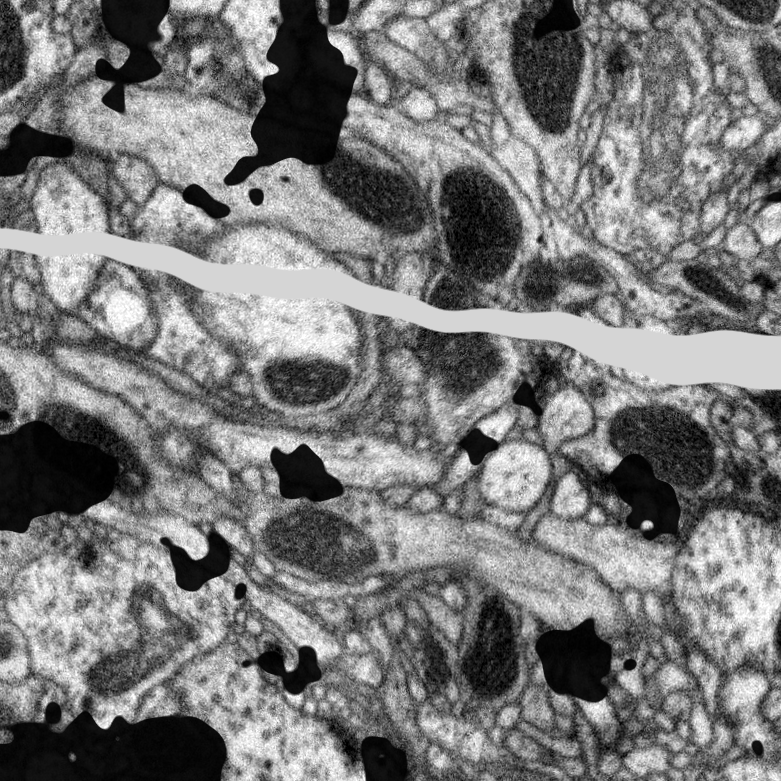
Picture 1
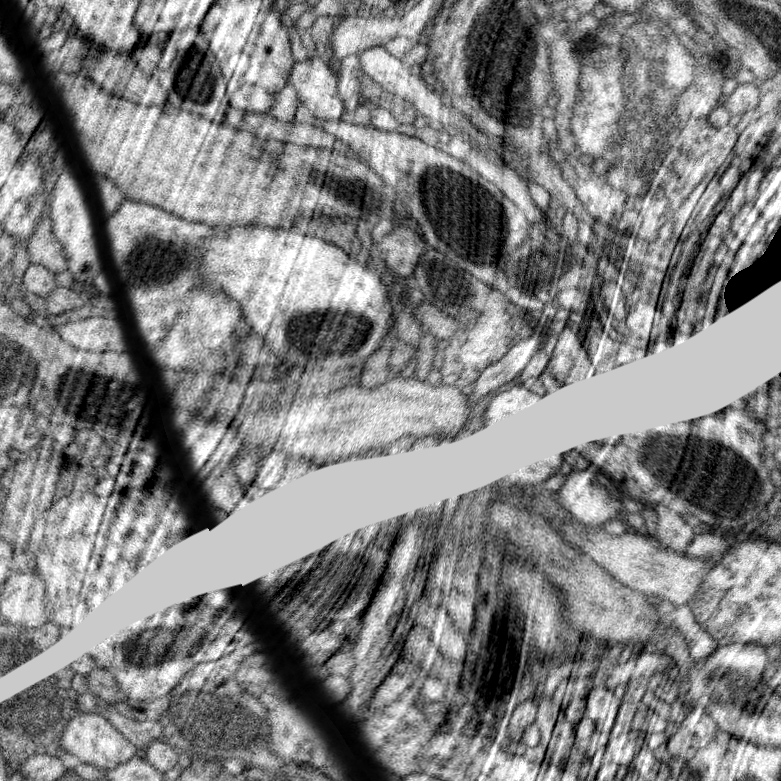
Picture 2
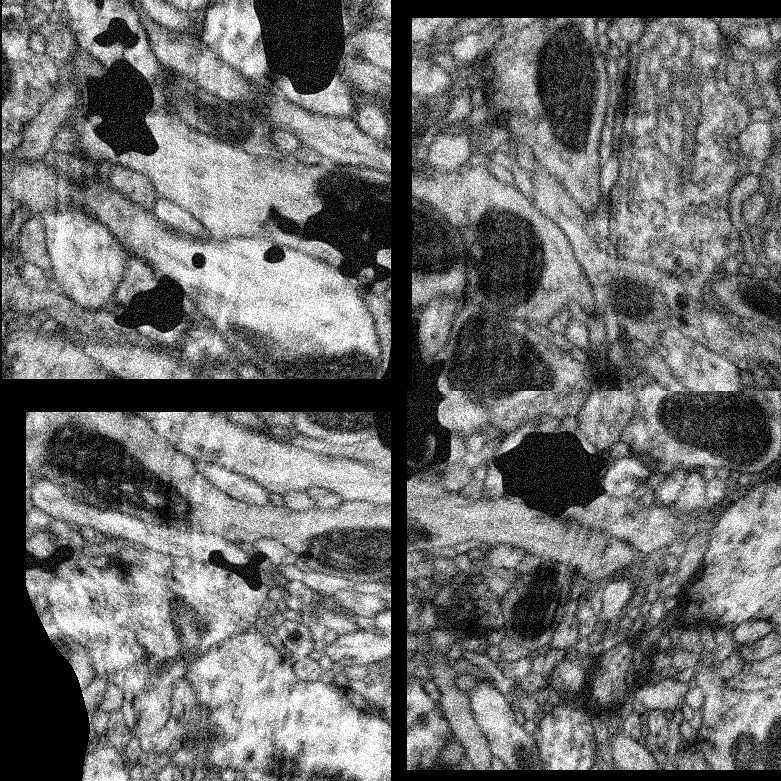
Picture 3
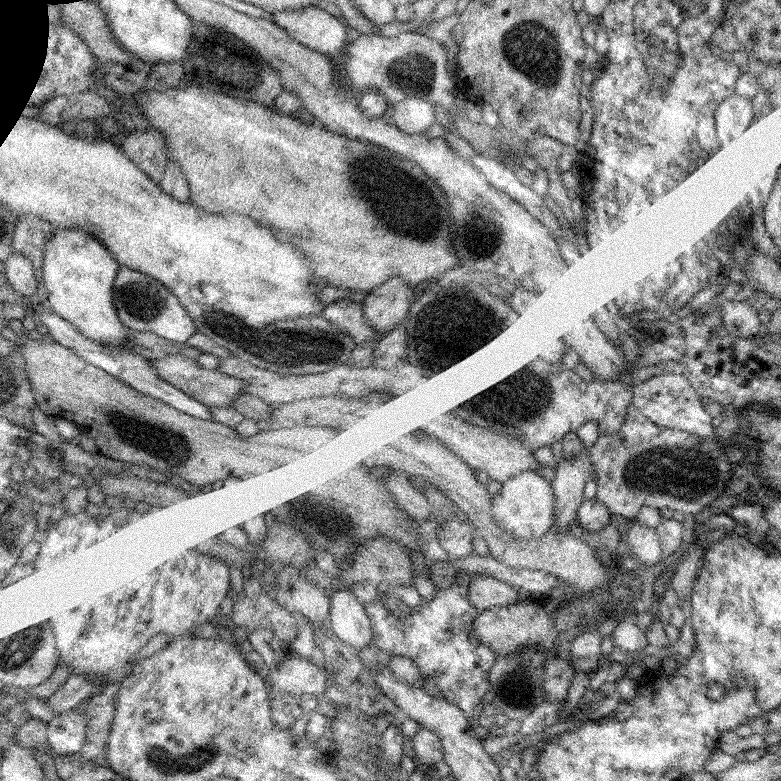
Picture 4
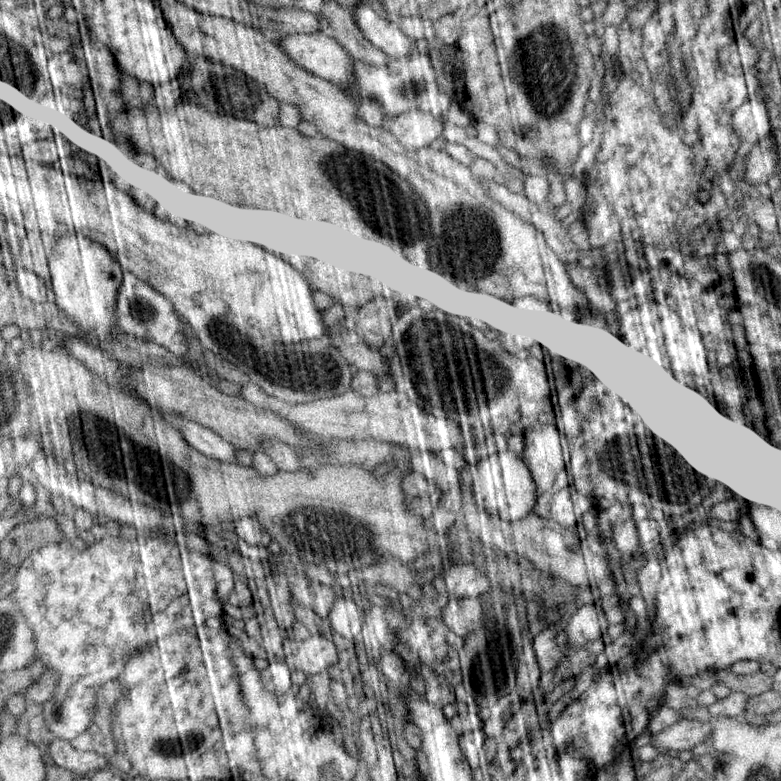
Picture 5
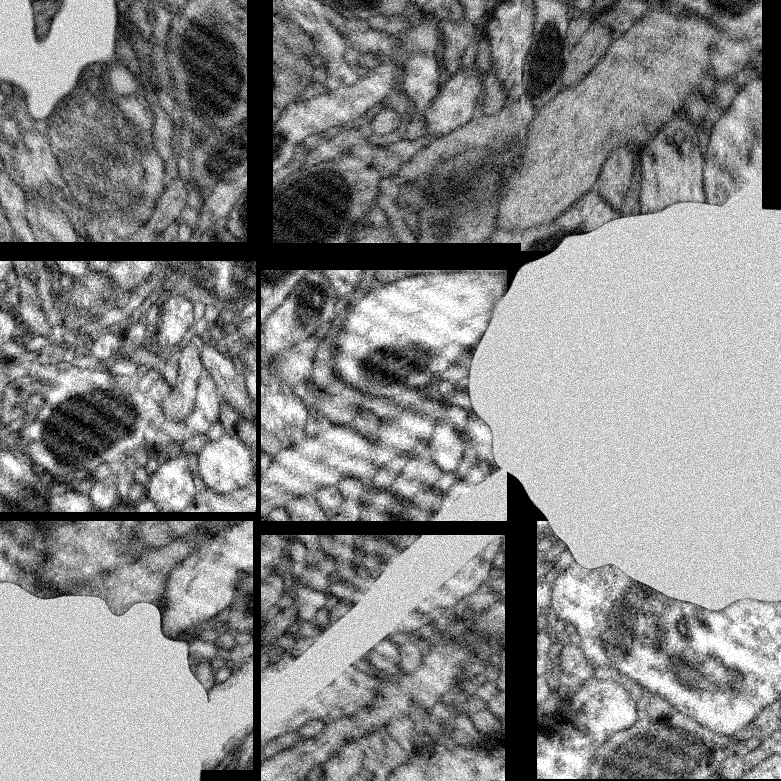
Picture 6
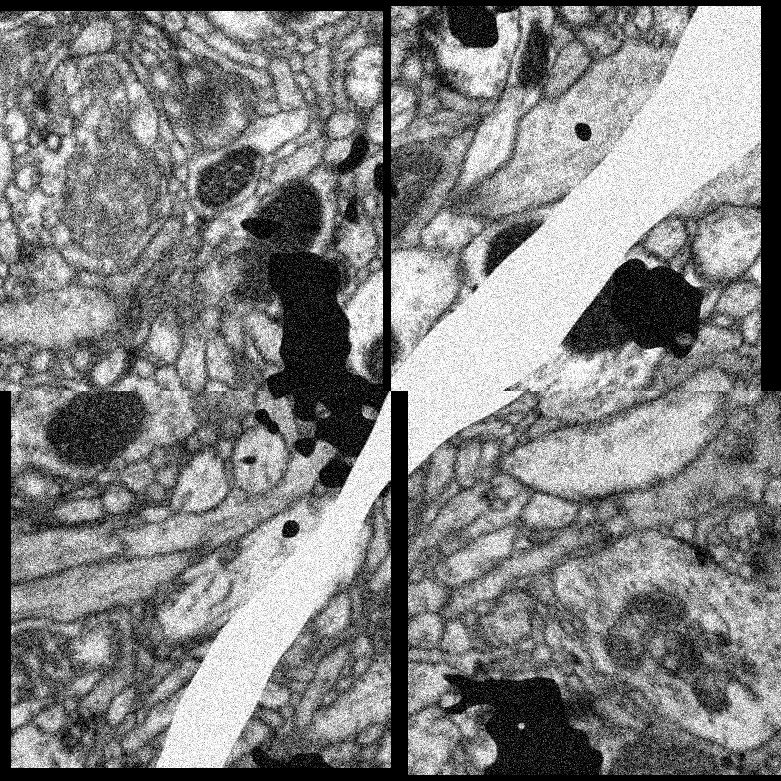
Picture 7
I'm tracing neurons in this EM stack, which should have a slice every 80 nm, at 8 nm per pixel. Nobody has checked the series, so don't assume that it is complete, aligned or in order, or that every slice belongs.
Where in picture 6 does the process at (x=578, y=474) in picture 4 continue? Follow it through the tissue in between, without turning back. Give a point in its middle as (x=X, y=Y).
(x=180, y=401)

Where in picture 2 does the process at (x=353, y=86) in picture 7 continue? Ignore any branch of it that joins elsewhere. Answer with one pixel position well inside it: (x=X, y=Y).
(x=348, y=86)

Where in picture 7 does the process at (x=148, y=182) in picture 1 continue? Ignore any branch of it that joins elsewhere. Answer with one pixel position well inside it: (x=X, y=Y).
(x=666, y=239)

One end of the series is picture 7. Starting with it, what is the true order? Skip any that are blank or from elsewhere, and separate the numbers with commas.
7, 6, 2, 1, 3, 5, 4

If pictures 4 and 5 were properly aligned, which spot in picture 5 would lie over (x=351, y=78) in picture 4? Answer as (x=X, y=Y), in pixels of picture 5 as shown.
(x=342, y=96)

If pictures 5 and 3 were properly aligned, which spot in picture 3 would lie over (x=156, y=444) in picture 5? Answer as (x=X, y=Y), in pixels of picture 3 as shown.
(x=160, y=471)

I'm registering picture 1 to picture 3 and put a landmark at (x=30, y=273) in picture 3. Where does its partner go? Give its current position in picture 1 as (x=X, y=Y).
(x=16, y=282)

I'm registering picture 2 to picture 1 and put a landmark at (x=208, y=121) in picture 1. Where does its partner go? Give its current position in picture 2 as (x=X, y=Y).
(x=179, y=130)

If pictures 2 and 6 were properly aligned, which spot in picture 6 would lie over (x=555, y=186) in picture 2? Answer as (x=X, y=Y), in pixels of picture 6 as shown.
(x=182, y=187)

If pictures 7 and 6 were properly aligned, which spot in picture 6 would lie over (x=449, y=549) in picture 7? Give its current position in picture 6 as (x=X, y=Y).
(x=385, y=545)

